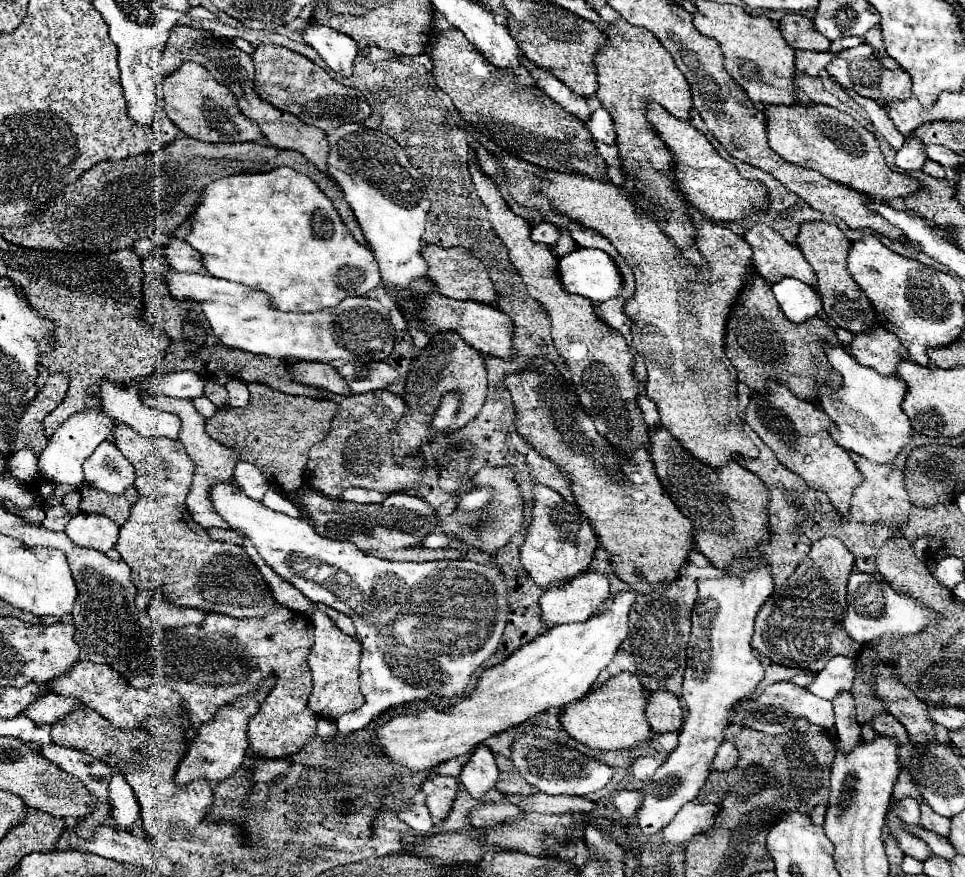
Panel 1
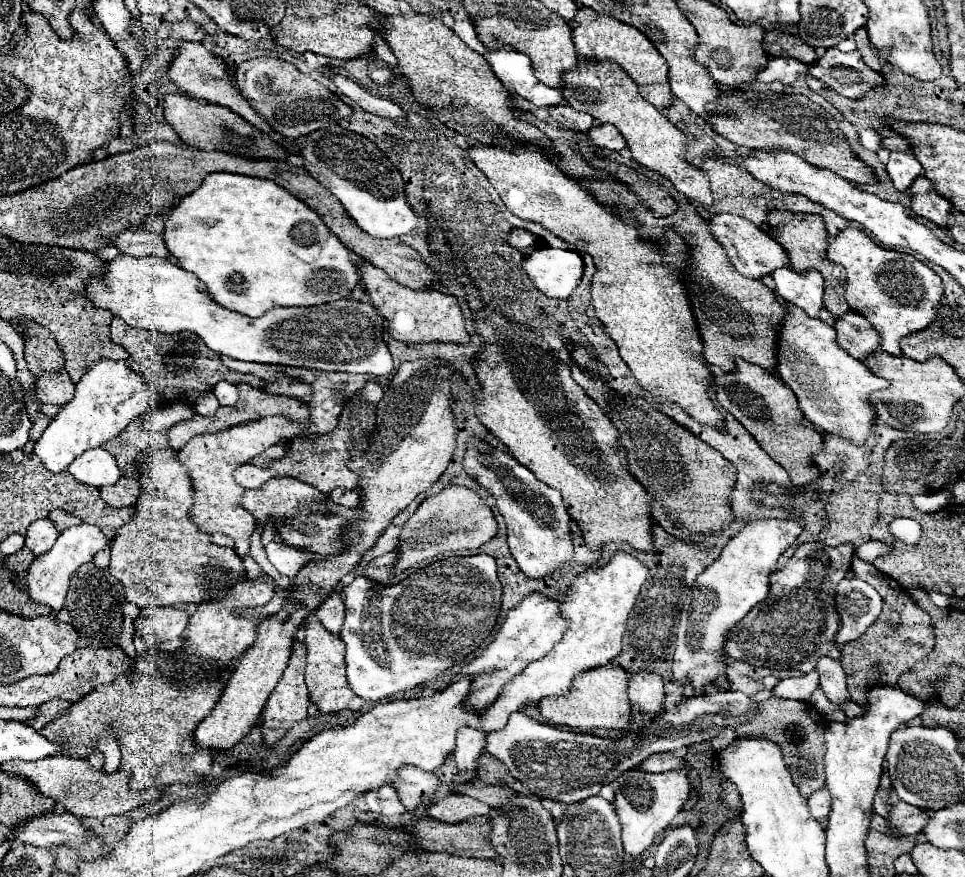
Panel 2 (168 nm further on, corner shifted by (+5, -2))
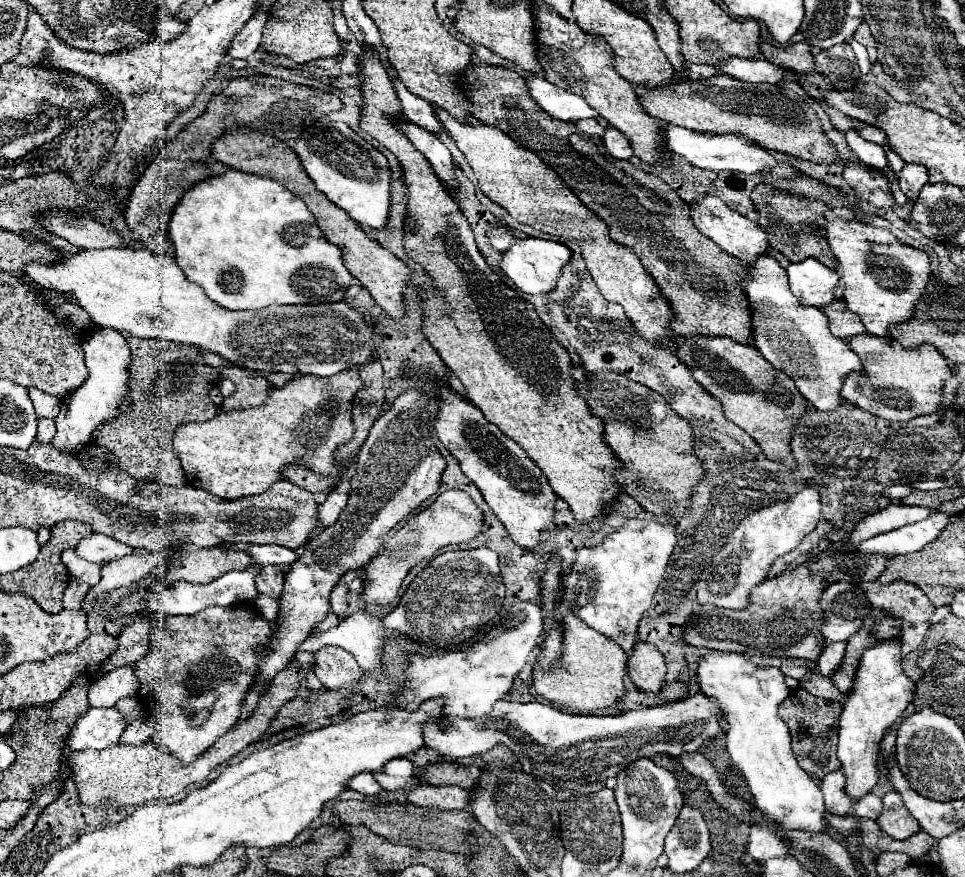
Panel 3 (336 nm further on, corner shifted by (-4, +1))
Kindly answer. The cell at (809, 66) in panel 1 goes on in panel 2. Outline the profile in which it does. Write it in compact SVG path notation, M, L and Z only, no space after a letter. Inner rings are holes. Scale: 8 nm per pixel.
M770 59L768 67L758 73L758 81L772 83L780 79L784 85L792 85L794 79L798 79L800 73L806 73L808 69L808 63L796 63L796 59Z

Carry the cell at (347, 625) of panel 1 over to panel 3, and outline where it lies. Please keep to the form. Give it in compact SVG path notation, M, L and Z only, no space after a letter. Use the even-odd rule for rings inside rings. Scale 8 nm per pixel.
M359 570L345 572L345 576L341 576L341 580L337 582L337 588L333 588L333 594L329 596L329 604L331 604L331 610L333 610L337 616L343 616L345 610L347 610L347 600L345 600L347 582L351 582L351 580L357 578L357 576L359 576Z

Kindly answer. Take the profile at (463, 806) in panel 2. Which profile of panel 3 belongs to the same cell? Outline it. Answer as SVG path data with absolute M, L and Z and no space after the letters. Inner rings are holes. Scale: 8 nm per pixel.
M421 784L413 790L405 790L411 804L431 810L461 810L469 806L469 790L459 786L429 786Z

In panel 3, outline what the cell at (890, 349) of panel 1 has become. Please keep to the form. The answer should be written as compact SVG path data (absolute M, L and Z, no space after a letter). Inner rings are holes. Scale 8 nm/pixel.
M835 300L833 304L827 304L821 308L829 320L829 330L837 338L851 338L857 334L865 334L865 326L861 324L859 316L849 312L845 300Z

